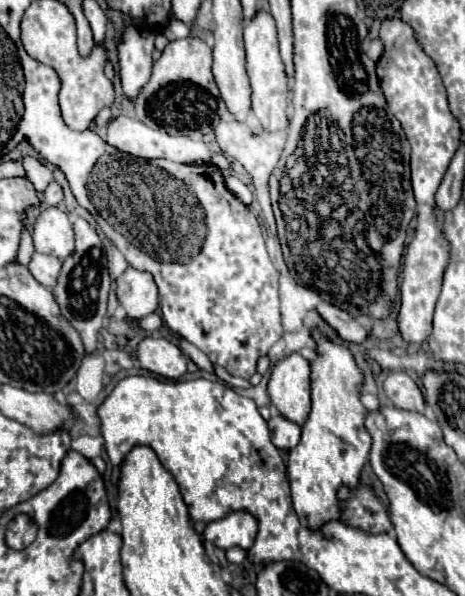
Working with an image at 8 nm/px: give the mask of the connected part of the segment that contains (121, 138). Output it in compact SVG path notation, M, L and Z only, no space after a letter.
M120 115L116 119L112 119L108 123L108 137L106 141L124 151L124 153L130 153L134 157L142 157L142 159L158 159L158 157L164 157L164 159L170 159L170 161L178 161L178 163L210 163L210 151L206 147L206 143L202 140L202 132L200 129L189 129L189 134L186 135L183 131L179 131L179 135L175 130L173 134L167 132L167 129L156 125L154 121L148 123L142 123L134 117L126 117L126 115Z

